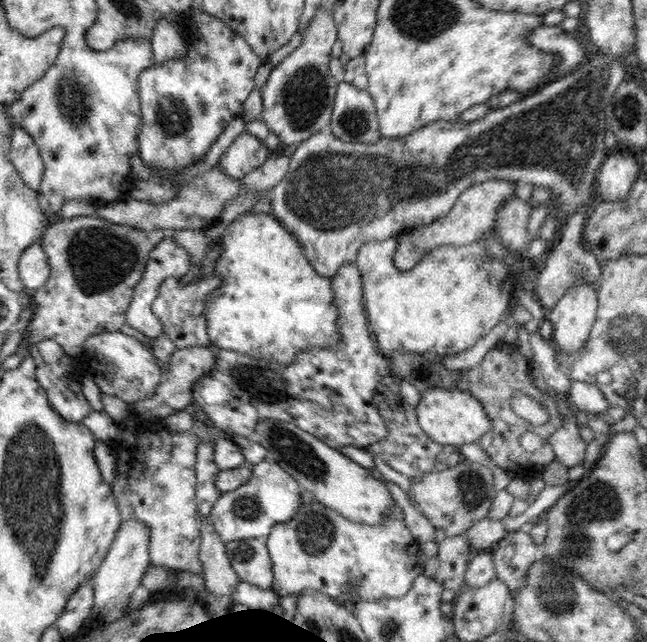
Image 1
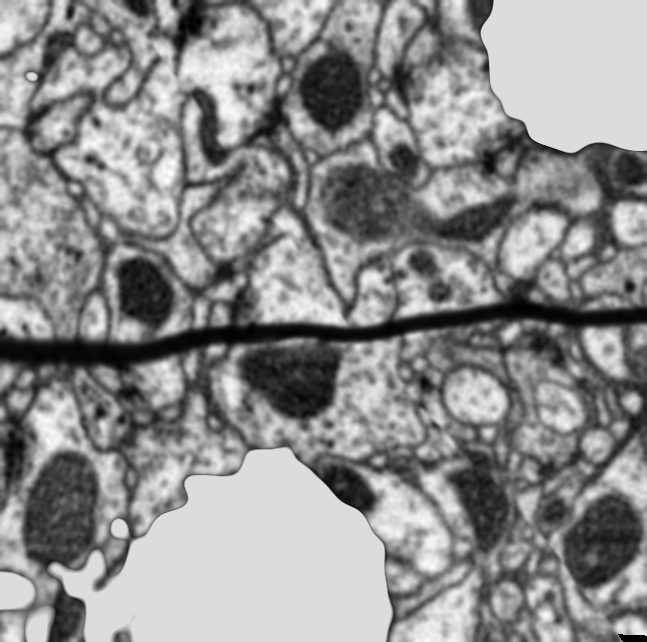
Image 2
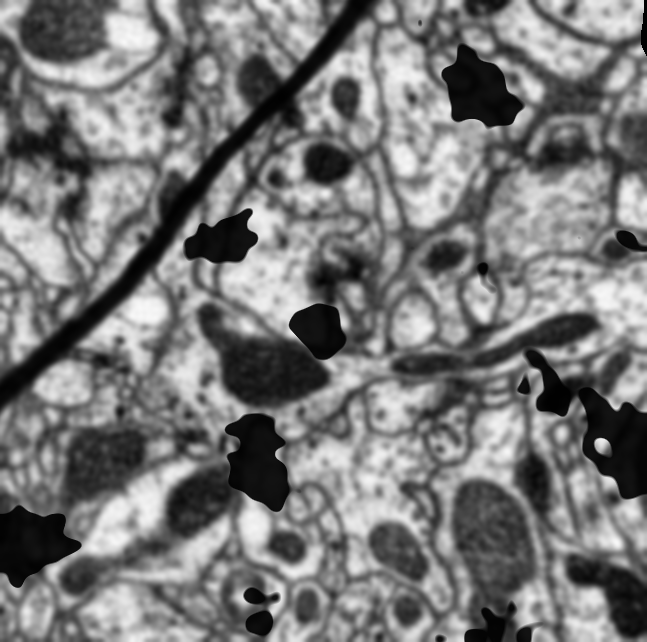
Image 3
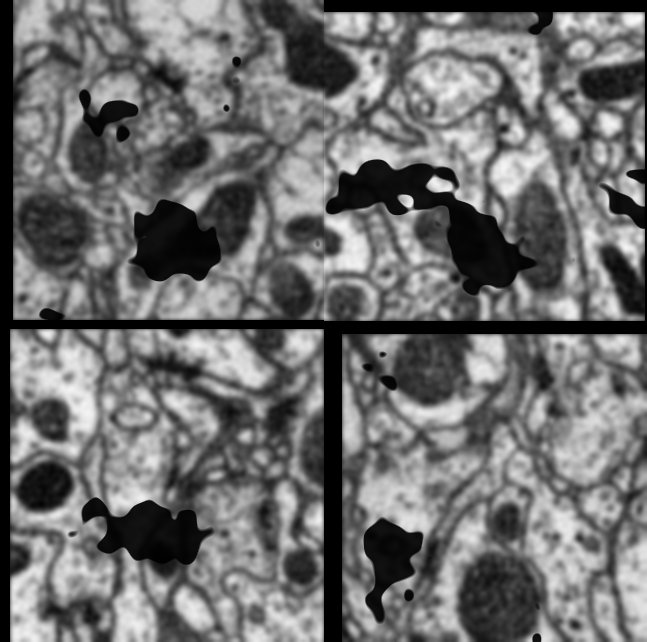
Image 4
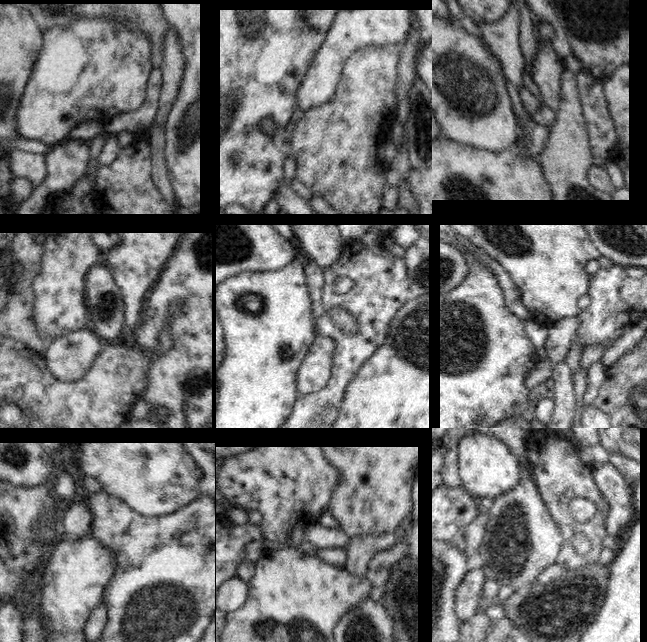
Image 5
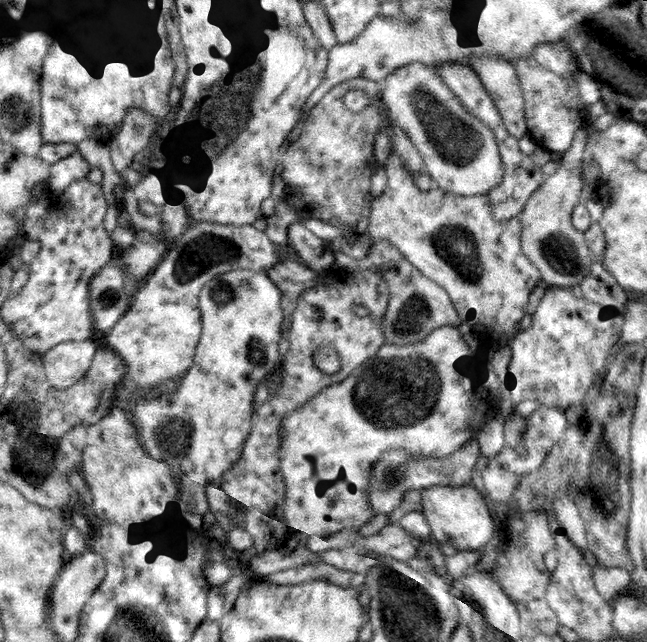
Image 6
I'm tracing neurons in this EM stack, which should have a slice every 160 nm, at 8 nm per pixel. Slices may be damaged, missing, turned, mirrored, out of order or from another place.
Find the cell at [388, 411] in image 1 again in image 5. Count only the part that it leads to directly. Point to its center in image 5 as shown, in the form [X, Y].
[448, 514]

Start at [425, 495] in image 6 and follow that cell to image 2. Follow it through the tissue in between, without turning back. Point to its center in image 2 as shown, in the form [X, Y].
[471, 396]

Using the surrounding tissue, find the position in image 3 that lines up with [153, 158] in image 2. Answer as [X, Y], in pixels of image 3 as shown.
[411, 141]

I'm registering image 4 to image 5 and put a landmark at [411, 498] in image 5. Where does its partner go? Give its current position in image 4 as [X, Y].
[182, 100]

